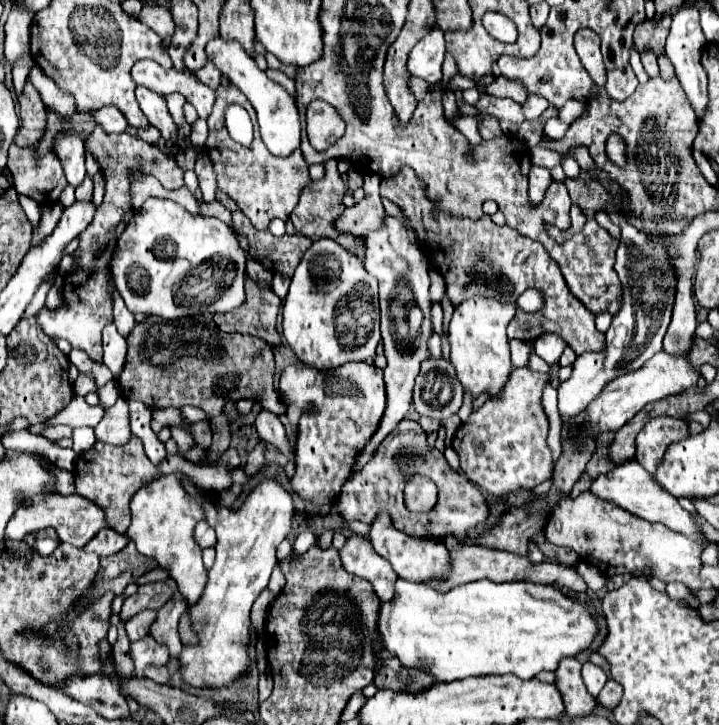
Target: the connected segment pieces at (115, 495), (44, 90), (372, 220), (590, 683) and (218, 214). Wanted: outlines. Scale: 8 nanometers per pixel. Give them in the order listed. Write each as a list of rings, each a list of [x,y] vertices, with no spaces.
[[[134,436],[124,446],[96,442],[90,450],[78,456],[74,476],[76,492],[102,506],[102,510],[106,510],[106,518],[110,518],[110,528],[124,534],[130,526],[130,498],[136,494],[136,490],[156,480],[160,476],[160,470],[148,460],[142,448],[142,440]]]
[[[32,64],[30,68],[30,74],[28,74],[28,80],[36,86],[36,90],[40,92],[42,96],[42,102],[48,104],[50,108],[54,108],[58,114],[62,116],[68,116],[68,114],[74,114],[76,112],[76,106],[74,106],[74,100],[58,90],[58,86],[54,86],[52,78],[48,78],[46,74],[42,74],[42,70],[38,70],[36,64]]]
[[[376,174],[364,176],[364,198],[356,202],[352,208],[346,208],[344,214],[338,218],[336,226],[342,232],[350,234],[368,234],[380,230],[386,220],[386,210],[382,206],[380,196],[380,178]]]
[[[586,662],[586,664],[582,666],[582,680],[584,680],[588,692],[590,692],[592,696],[598,696],[608,678],[606,678],[606,674],[604,674],[604,670],[602,670],[600,666],[594,666],[594,664]]]
[[[210,202],[210,204],[200,204],[200,214],[202,216],[214,216],[214,218],[220,218],[222,222],[226,222],[230,226],[230,210],[226,210],[222,204],[218,202]]]

